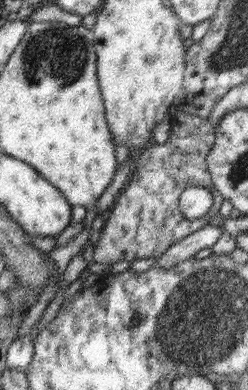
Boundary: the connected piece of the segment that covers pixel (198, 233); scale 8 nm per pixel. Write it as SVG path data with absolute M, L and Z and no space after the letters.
M211 223L199 230L195 229L182 241L171 245L160 257L157 257L156 266L162 269L170 269L174 265L181 264L185 259L198 253L200 249L212 247L220 239L223 231L223 228L212 226Z

